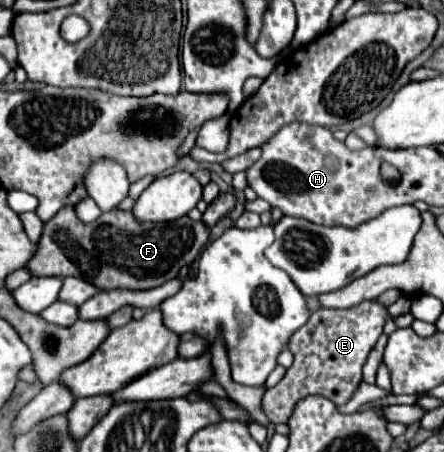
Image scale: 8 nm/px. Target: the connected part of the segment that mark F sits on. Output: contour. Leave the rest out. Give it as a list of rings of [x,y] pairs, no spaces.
[[[66,206],[60,208],[60,212],[44,224],[42,238],[38,242],[36,254],[26,262],[26,268],[30,270],[32,276],[78,276],[98,290],[152,290],[156,286],[162,286],[164,282],[172,280],[178,276],[180,268],[186,264],[192,264],[204,244],[208,242],[210,228],[202,220],[192,220],[188,216],[182,216],[174,222],[164,222],[164,224],[152,224],[152,222],[138,222],[132,212],[122,212],[122,210],[110,210],[104,212],[94,224],[82,224],[74,208]]]

